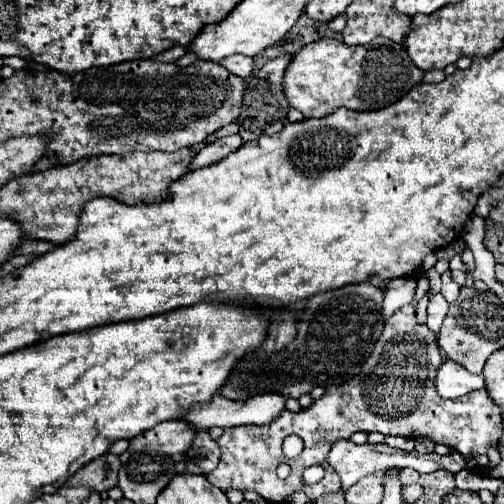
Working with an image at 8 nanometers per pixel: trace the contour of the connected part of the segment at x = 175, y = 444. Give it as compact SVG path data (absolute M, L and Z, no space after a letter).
M178 419L174 421L164 421L152 427L150 431L140 433L138 437L130 439L130 453L140 453L140 451L156 451L156 453L166 453L166 455L178 455L186 453L192 439L194 439L194 429L188 427L188 423L182 423Z

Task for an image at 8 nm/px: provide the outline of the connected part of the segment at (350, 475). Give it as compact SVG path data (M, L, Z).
M342 439L338 443L334 443L330 455L328 455L328 463L338 471L340 479L342 479L342 489L346 491L346 487L352 487L360 477L364 475L372 475L372 473L378 473L378 471L386 471L386 469L402 469L402 467L410 467L410 469L416 469L420 473L432 473L432 471L438 471L438 469L446 469L450 473L458 473L466 459L458 453L458 451L450 451L448 455L436 455L436 453L430 453L430 455L422 455L418 451L412 451L412 453L406 453L406 451L400 451L400 449L394 449L394 447L388 447L386 443L378 443L378 445L370 445L370 443L364 443L364 445L354 445L350 439Z

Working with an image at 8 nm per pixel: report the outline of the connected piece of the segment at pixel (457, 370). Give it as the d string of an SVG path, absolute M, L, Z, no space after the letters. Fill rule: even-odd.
M454 361L442 363L436 377L436 391L444 399L456 399L468 395L476 389L484 389L484 377L468 373L462 365Z

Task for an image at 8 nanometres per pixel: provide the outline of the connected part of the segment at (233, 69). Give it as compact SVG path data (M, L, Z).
M230 55L226 59L220 61L220 65L224 69L228 69L232 75L238 75L238 77L248 77L252 67L254 67L254 59L252 57L246 57L246 55Z

